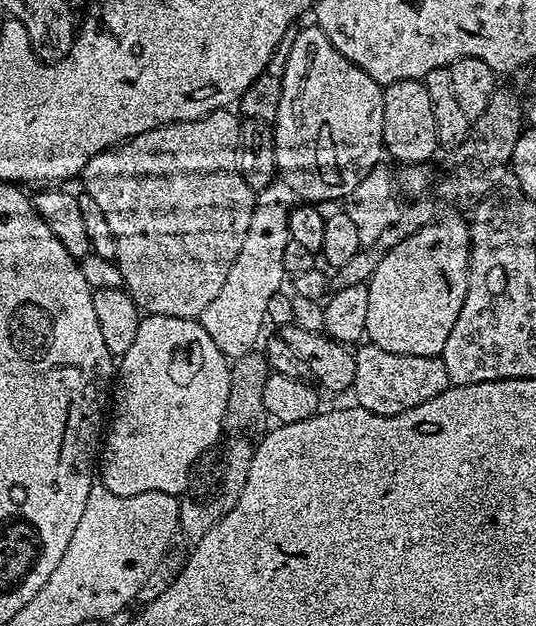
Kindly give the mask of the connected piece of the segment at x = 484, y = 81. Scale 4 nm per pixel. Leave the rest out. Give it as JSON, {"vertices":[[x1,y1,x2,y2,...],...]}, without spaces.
{"vertices":[[480,59,459,60,450,67,433,69,433,73,427,75,425,82,433,105,440,148,454,149,465,141,465,137,469,137,473,117,485,113,493,93,497,90,495,79,497,72]]}

